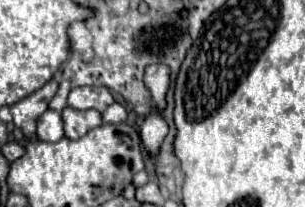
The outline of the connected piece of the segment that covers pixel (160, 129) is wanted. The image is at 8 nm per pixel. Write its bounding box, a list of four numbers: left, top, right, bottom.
[139,113,167,155]

